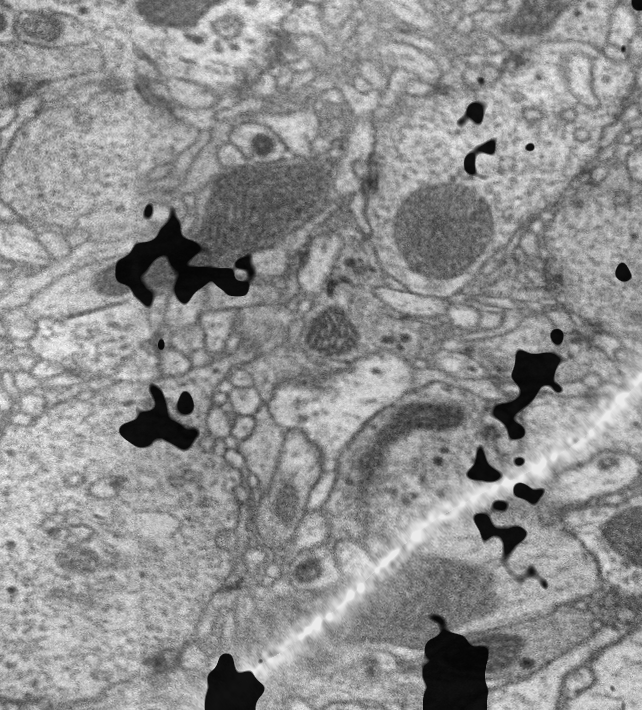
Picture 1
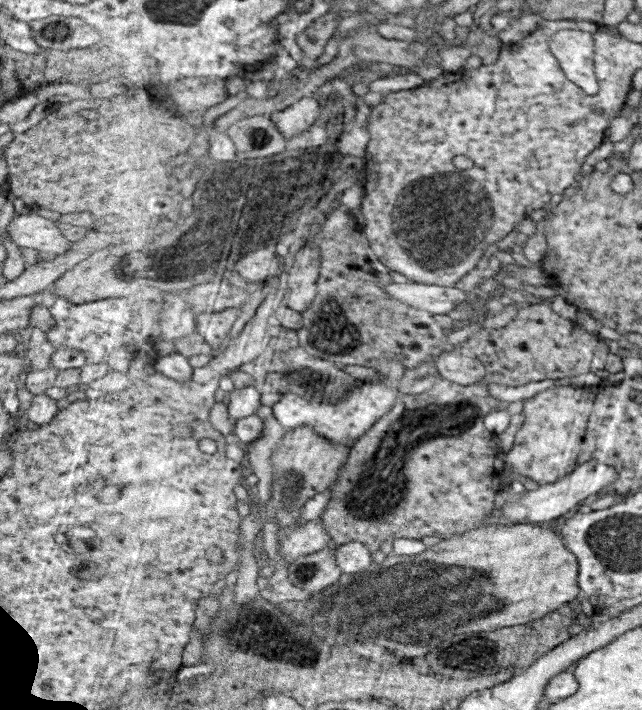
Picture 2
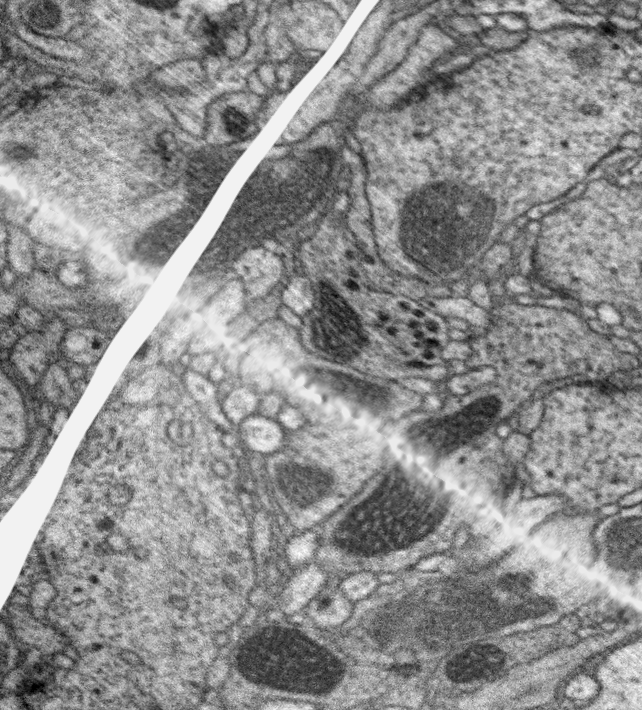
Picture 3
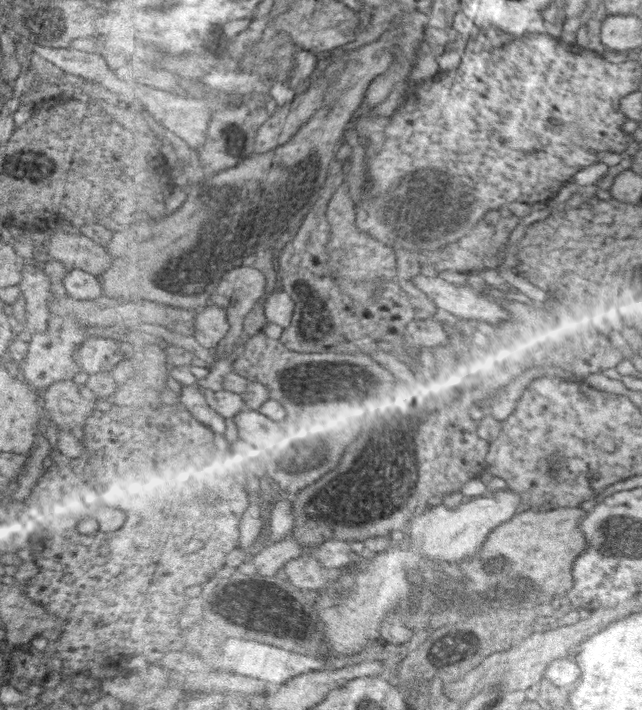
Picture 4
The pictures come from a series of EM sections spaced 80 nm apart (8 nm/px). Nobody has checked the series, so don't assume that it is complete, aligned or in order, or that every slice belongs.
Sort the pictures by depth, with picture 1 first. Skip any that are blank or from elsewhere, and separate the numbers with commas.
1, 2, 3, 4

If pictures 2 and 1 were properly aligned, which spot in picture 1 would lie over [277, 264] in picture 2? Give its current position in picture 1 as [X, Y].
[283, 265]

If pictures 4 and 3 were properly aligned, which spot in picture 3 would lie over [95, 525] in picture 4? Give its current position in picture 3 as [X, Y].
[111, 548]

